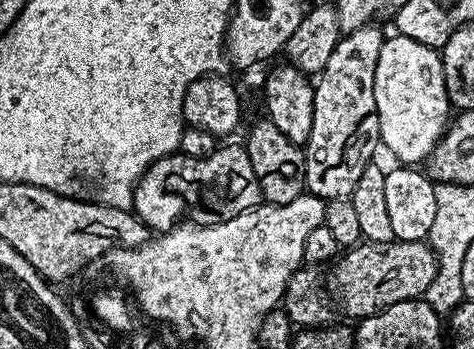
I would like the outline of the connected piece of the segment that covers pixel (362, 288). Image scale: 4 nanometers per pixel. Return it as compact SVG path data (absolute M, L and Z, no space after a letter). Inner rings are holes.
M394 240L384 245L360 243L348 248L335 267L334 296L337 301L339 296L349 316L362 319L393 307L393 303L422 298L437 275L438 259L427 241Z

